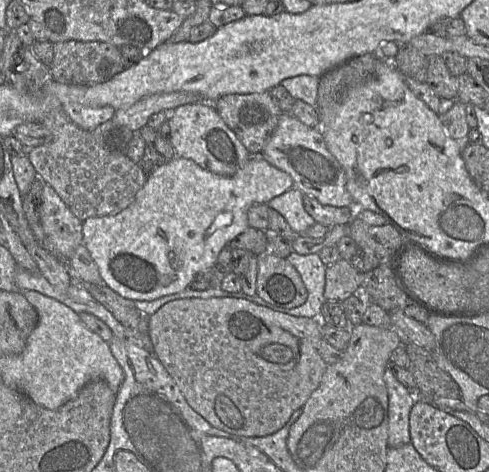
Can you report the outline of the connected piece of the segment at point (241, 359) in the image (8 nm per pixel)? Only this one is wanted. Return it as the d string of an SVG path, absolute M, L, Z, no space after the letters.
M213 297L208 299L182 298L167 302L148 317L148 335L153 345L152 354L158 358L163 367L171 375L190 407L200 414L210 425L236 436L263 437L271 435L284 427L292 414L297 409L303 408L311 394L319 386L327 368L327 364L317 350L317 346L322 340L321 324L322 322L319 318L287 315L245 299L227 297Z

